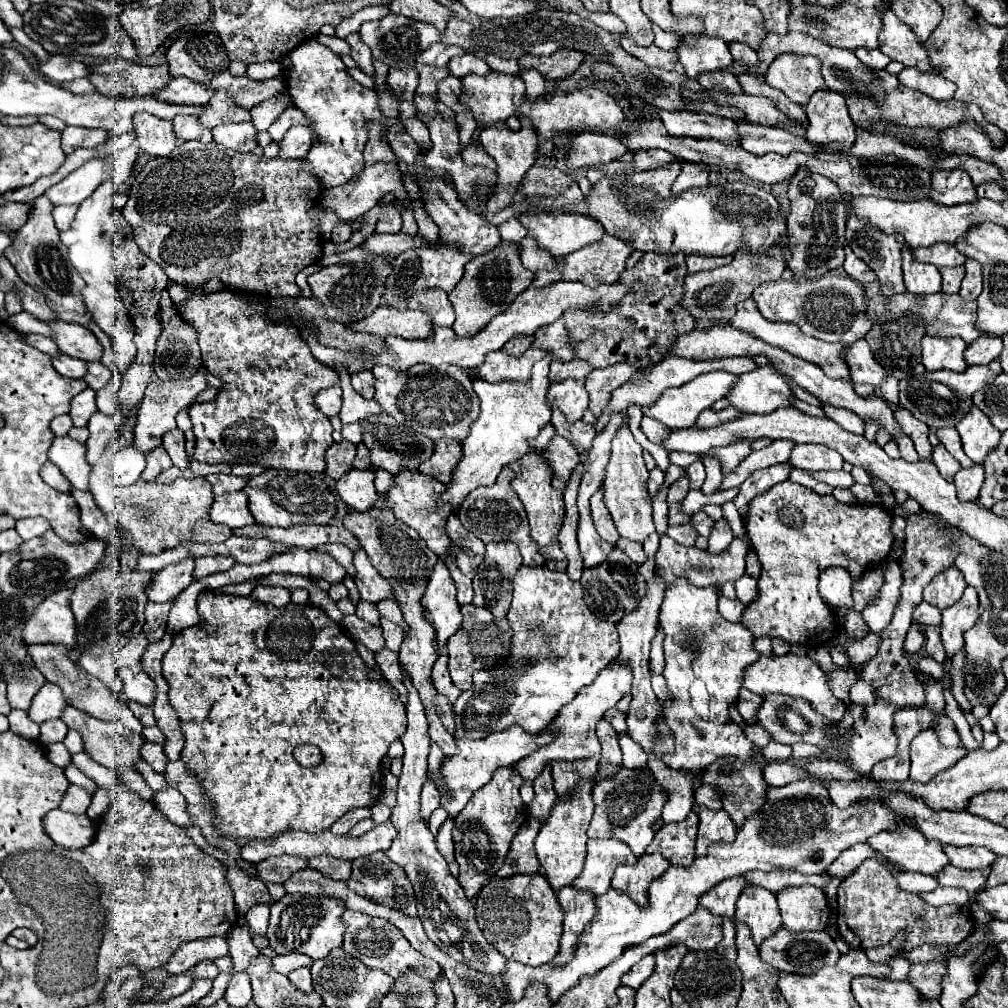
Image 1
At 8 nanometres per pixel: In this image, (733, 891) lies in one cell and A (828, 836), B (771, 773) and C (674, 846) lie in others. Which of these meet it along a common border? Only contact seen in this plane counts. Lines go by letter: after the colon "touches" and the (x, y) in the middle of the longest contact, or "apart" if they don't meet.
A: touches (718, 884)
B: apart
C: apart

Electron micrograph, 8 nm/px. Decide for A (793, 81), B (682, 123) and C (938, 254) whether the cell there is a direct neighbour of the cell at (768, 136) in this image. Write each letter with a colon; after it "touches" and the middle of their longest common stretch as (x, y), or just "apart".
A: apart
B: touches (736, 134)
C: apart

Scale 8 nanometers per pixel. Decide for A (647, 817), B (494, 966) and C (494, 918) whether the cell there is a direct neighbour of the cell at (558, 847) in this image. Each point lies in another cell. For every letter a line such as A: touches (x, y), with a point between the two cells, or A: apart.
A: touches (592, 810)
B: apart
C: touches (550, 884)

